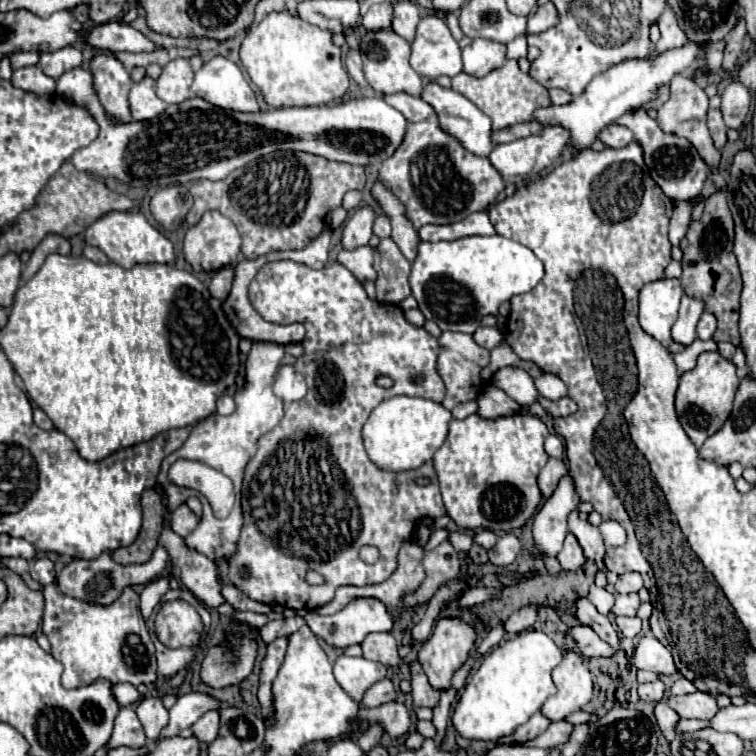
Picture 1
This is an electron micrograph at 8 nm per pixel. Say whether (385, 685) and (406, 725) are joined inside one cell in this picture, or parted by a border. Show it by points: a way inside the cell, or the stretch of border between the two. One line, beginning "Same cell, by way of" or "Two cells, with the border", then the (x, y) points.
Two cells, with the border (360, 708), (377, 708), (382, 704), (388, 704), (388, 702), (395, 702), (399, 699)

